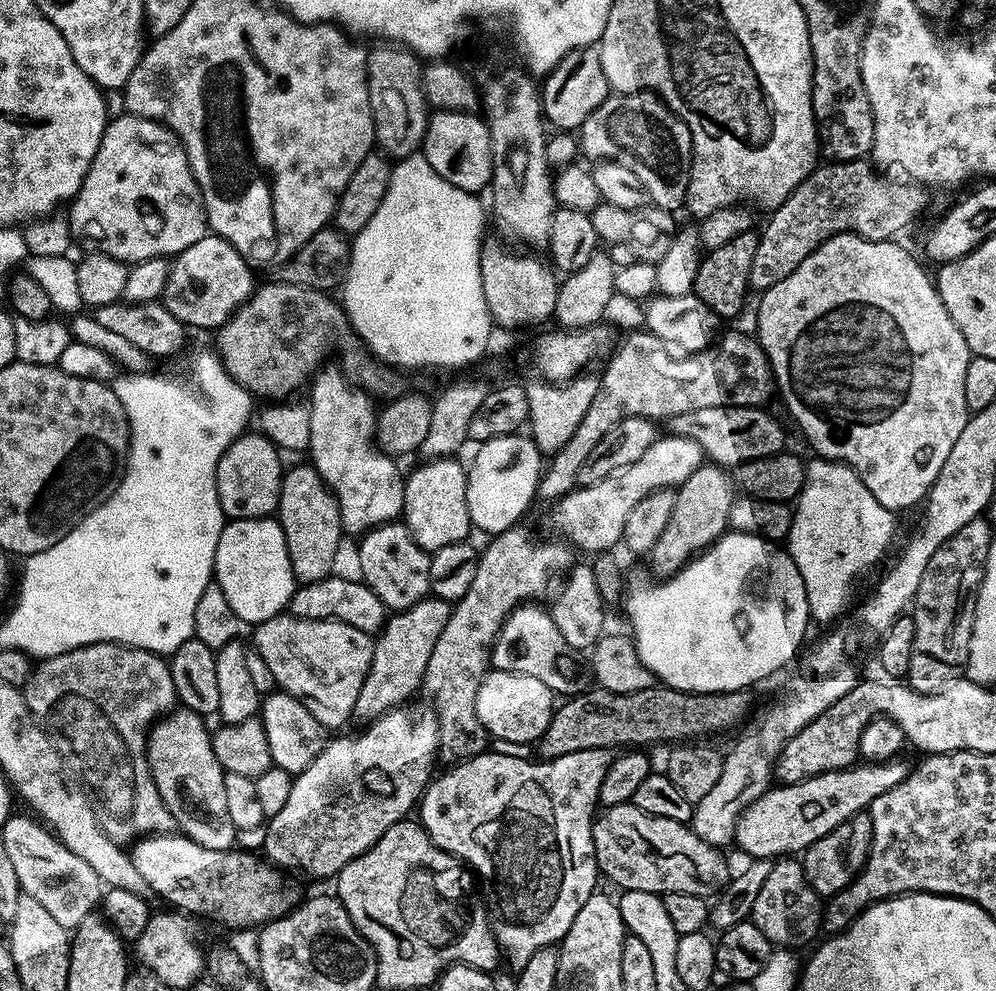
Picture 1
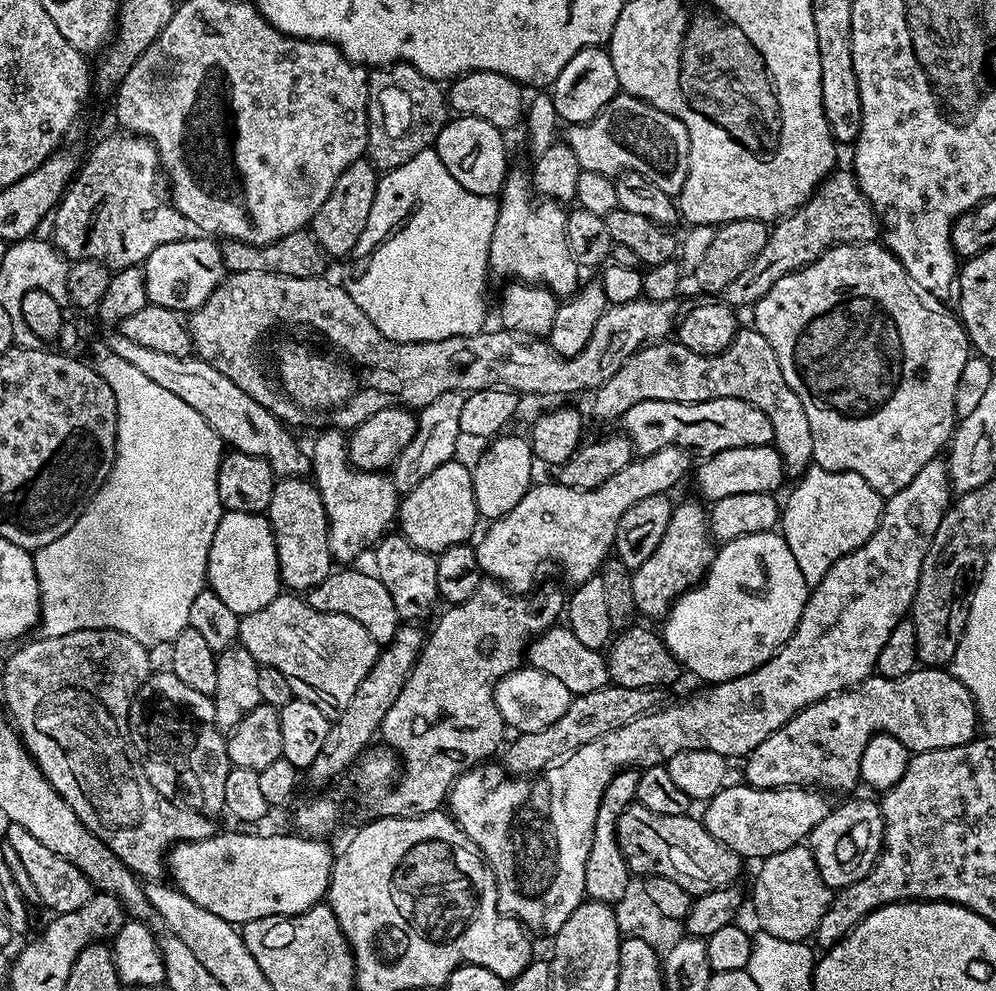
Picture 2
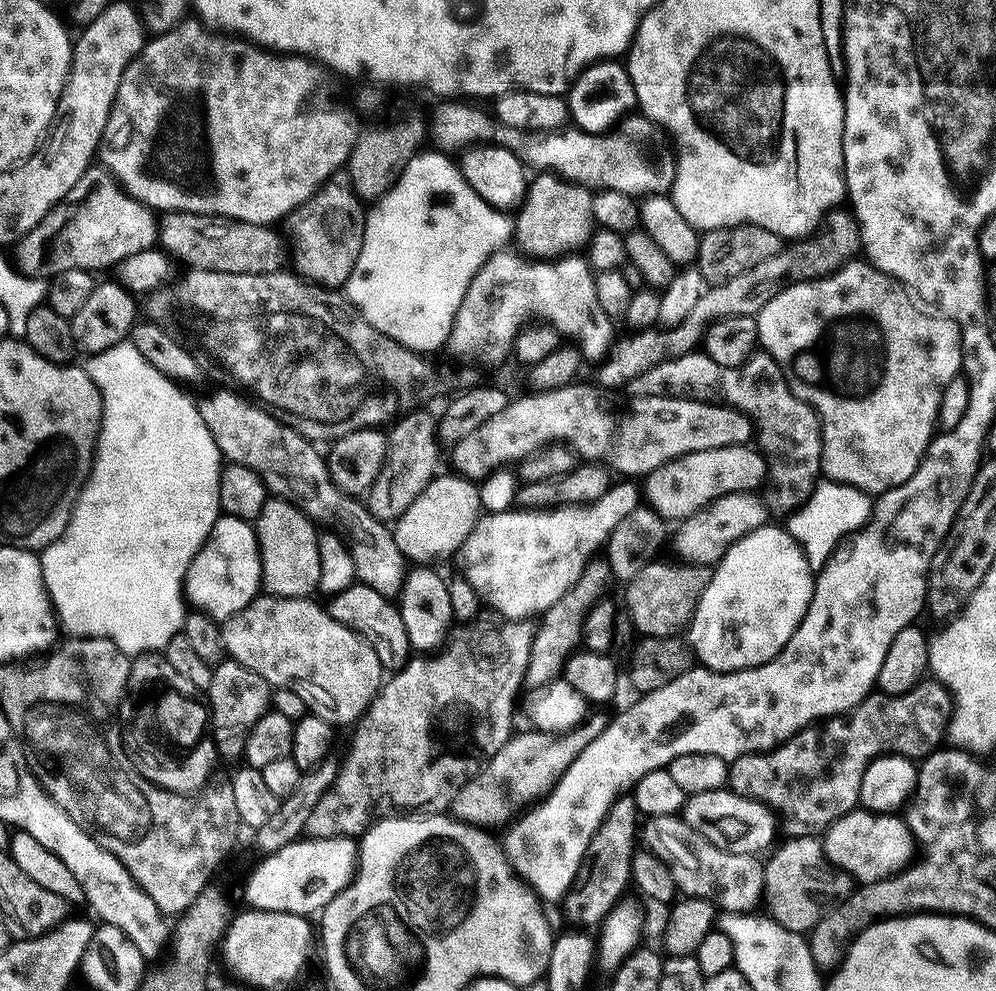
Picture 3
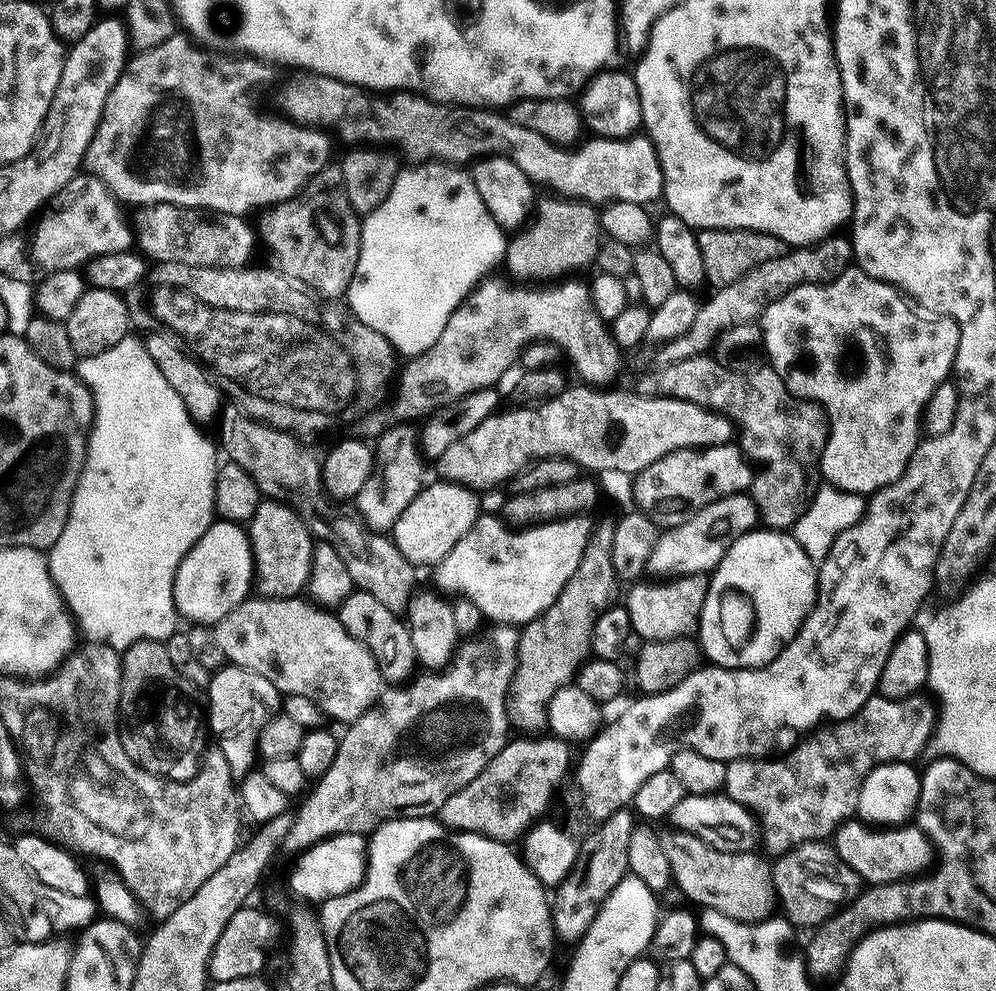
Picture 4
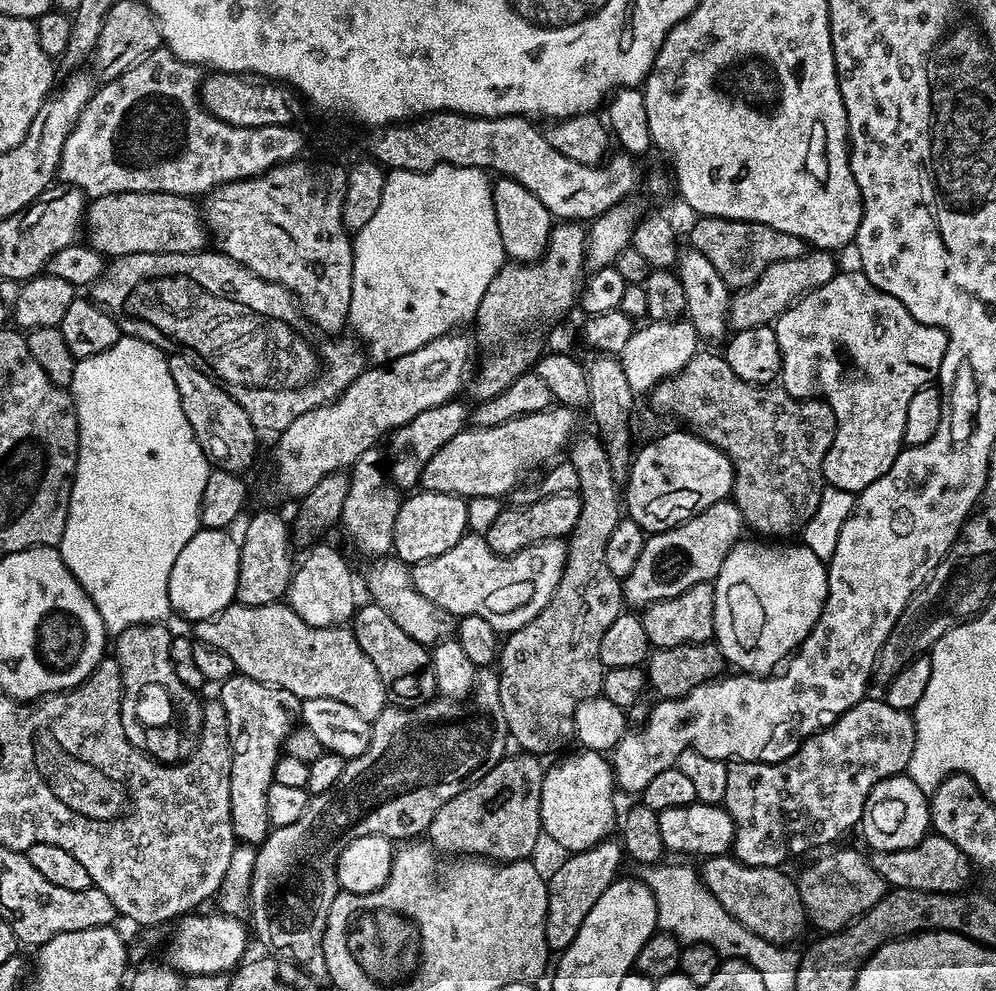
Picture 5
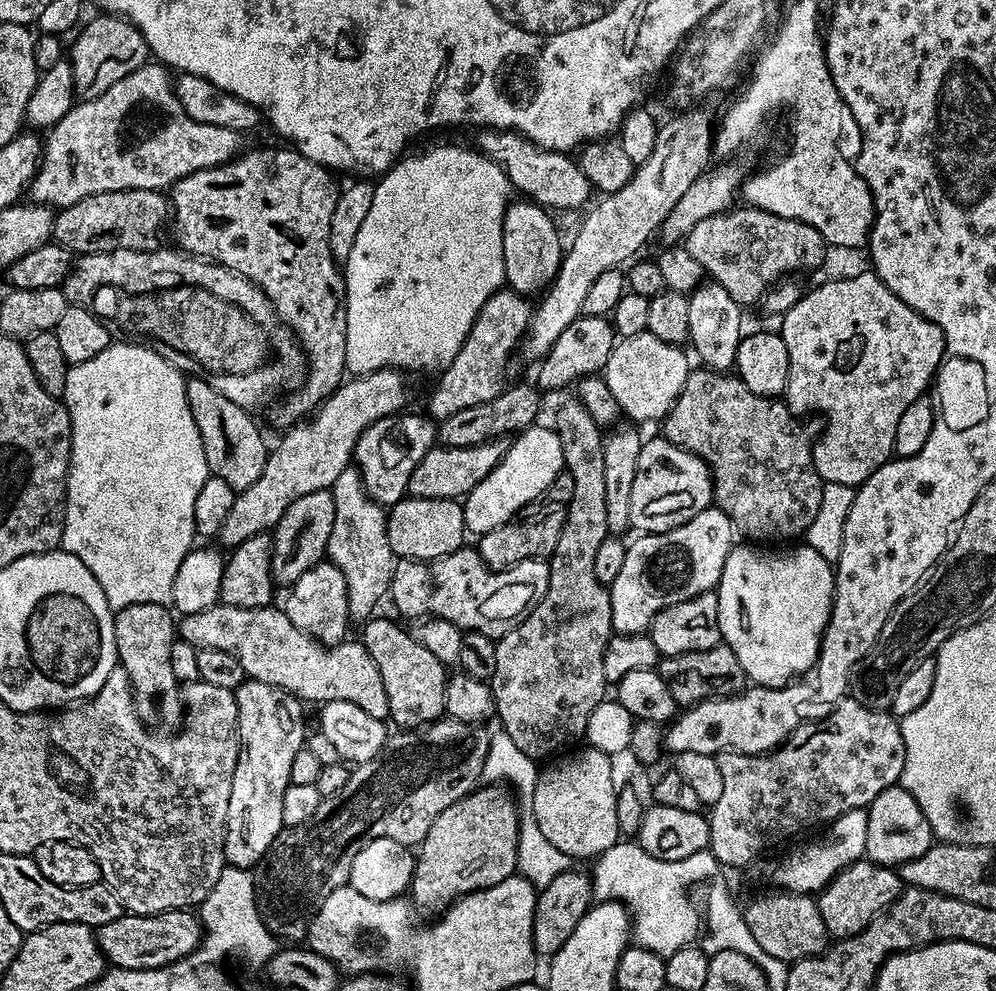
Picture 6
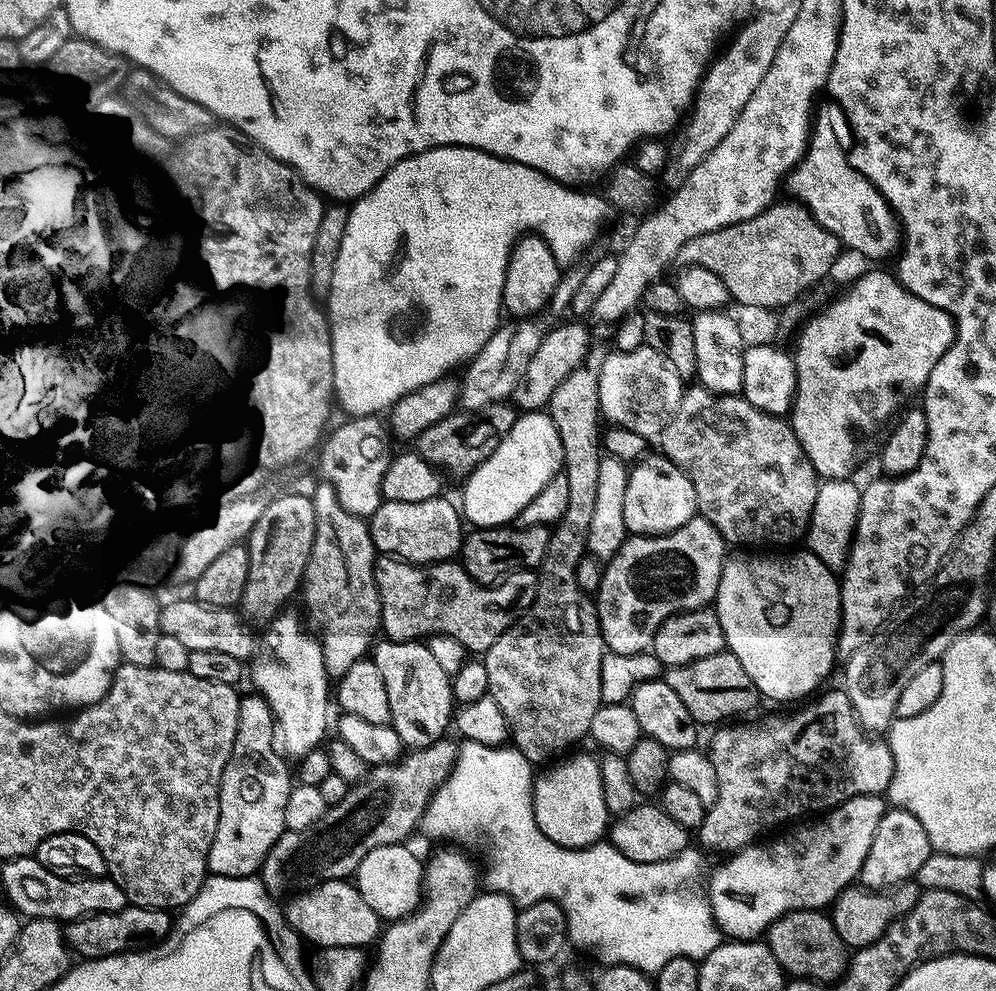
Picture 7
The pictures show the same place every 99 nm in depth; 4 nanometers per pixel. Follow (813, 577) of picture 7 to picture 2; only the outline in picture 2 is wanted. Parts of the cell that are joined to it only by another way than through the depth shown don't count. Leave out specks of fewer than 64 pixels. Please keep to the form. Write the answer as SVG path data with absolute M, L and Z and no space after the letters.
M773 530L763 532L762 534L750 534L737 540L729 540L717 551L716 557L712 559L708 575L704 577L703 581L672 605L671 612L668 613L666 619L663 621L663 624L665 623L664 632L662 631L663 642L671 650L674 658L681 666L687 669L687 671L689 668L698 679L704 680L700 682L721 684L723 680L733 680L739 676L745 676L767 662L792 637L794 630L798 626L798 622L802 618L802 610L808 601L809 591L810 585L806 582L806 578L802 578L802 570L798 570L798 562L794 562L794 554L790 554L790 546L786 546L784 537L779 531Z

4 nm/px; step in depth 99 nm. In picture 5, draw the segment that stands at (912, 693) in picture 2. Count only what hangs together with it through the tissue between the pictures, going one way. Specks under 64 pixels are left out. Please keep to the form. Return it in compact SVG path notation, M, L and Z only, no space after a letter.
M865 698L853 706L850 710L846 710L836 719L829 728L821 728L820 731L812 733L811 736L801 739L798 747L793 751L790 758L786 758L782 762L774 762L773 764L763 764L762 762L746 762L738 760L728 764L728 773L726 774L726 798L722 807L728 811L730 818L736 827L736 839L732 841L731 851L736 859L750 866L766 866L767 868L780 868L783 860L787 858L791 852L808 852L811 848L816 848L819 844L828 844L824 846L832 846L839 836L844 836L848 831L855 829L862 818L862 810L866 806L866 798L870 794L870 790L874 790L874 786L878 786L878 782L882 782L891 776L899 776L905 771L910 762L910 754L914 754L914 738L916 737L916 722L911 711L903 712L894 706L890 706L882 698Z

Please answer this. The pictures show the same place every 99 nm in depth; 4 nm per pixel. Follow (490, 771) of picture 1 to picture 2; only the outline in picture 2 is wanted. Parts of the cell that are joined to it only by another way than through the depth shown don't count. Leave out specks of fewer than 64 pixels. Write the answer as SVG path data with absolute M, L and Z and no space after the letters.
M940 458L931 460L918 472L910 486L884 500L884 512L871 538L856 552L840 558L830 568L826 578L809 591L794 634L767 662L745 676L701 687L704 688L701 692L694 693L681 704L672 704L669 708L657 707L645 716L626 722L626 726L618 726L618 730L602 734L602 738L594 738L594 742L586 742L586 746L565 756L547 769L543 777L544 816L540 816L540 784L536 781L539 779L507 778L498 781L493 788L484 789L484 776L480 770L459 776L450 793L450 815L457 826L475 844L480 845L480 851L496 879L501 912L520 921L529 933L554 934L562 922L566 922L566 918L570 918L570 914L574 914L574 910L584 903L586 858L590 854L594 818L598 818L602 790L610 786L610 778L614 778L614 774L667 765L668 760L682 750L714 750L714 754L729 758L747 757L759 744L766 742L774 730L790 722L790 718L809 704L835 696L838 692L846 692L873 675L878 654L882 654L882 646L886 646L886 638L890 638L890 630L894 630L894 626L909 615L922 574L922 562L930 550L930 542L934 542L934 534L938 534L942 518L948 513L953 496L947 463Z

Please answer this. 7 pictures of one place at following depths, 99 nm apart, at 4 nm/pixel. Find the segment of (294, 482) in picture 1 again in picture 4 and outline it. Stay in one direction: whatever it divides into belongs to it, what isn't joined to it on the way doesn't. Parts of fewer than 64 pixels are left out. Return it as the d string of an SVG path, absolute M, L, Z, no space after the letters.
M261 499L258 510L247 521L246 531L252 544L255 591L260 591L257 593L261 597L270 600L299 597L311 574L314 537L296 509L279 500Z

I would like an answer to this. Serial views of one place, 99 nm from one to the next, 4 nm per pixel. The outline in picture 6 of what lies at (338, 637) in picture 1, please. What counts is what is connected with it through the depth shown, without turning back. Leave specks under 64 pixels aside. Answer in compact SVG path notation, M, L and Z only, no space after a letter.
M218 602L213 608L198 610L198 614L180 616L178 636L197 649L226 650L234 654L234 658L242 662L245 677L270 682L270 686L278 686L297 701L354 702L354 706L366 710L370 718L389 719L382 674L378 674L378 666L363 643L343 642L330 646L316 643L290 622L283 607L243 608Z

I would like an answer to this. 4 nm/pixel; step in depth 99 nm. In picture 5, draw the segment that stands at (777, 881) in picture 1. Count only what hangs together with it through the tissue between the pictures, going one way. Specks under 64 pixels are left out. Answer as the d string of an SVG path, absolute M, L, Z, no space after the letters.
M852 848L828 850L825 856L808 864L795 877L796 889L802 898L804 914L809 925L812 924L824 934L839 932L851 920L857 920L870 906L874 906L889 891L889 884L882 874L874 870L871 859L867 855L855 852Z

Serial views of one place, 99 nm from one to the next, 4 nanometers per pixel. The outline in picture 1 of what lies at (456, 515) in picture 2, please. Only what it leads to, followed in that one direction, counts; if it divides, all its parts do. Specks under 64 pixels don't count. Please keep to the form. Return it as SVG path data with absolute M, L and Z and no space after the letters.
M432 458L421 468L407 473L404 481L403 523L409 525L412 537L420 541L425 550L450 546L454 540L467 541L470 531L467 510L468 473L456 458Z

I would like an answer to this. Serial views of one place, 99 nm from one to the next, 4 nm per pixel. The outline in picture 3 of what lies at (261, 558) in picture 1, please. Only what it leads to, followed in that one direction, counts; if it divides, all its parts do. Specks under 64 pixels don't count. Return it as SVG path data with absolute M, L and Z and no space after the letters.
M221 514L214 522L206 542L198 550L194 562L184 579L184 595L187 603L201 608L205 617L217 622L229 620L256 599L261 591L260 547L256 541L256 529L242 518Z

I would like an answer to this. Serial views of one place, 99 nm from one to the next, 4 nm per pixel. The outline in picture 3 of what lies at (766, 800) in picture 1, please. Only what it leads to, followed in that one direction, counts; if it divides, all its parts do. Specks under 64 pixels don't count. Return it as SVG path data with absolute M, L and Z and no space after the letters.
M727 787L706 790L706 794L687 797L684 801L682 818L695 832L702 834L702 838L714 842L714 846L727 852L747 856L756 856L764 851L767 853L773 847L772 839L776 836L776 828L778 832L776 812L768 805L740 796Z

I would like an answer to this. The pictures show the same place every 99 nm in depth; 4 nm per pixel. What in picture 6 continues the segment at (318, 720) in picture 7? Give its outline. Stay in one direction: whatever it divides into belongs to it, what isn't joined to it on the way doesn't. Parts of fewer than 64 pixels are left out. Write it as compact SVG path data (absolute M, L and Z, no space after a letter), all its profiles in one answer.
M323 560L302 574L290 587L285 602L284 613L298 630L322 645L338 645L346 639L350 617L348 614L348 591L342 572L329 560Z

